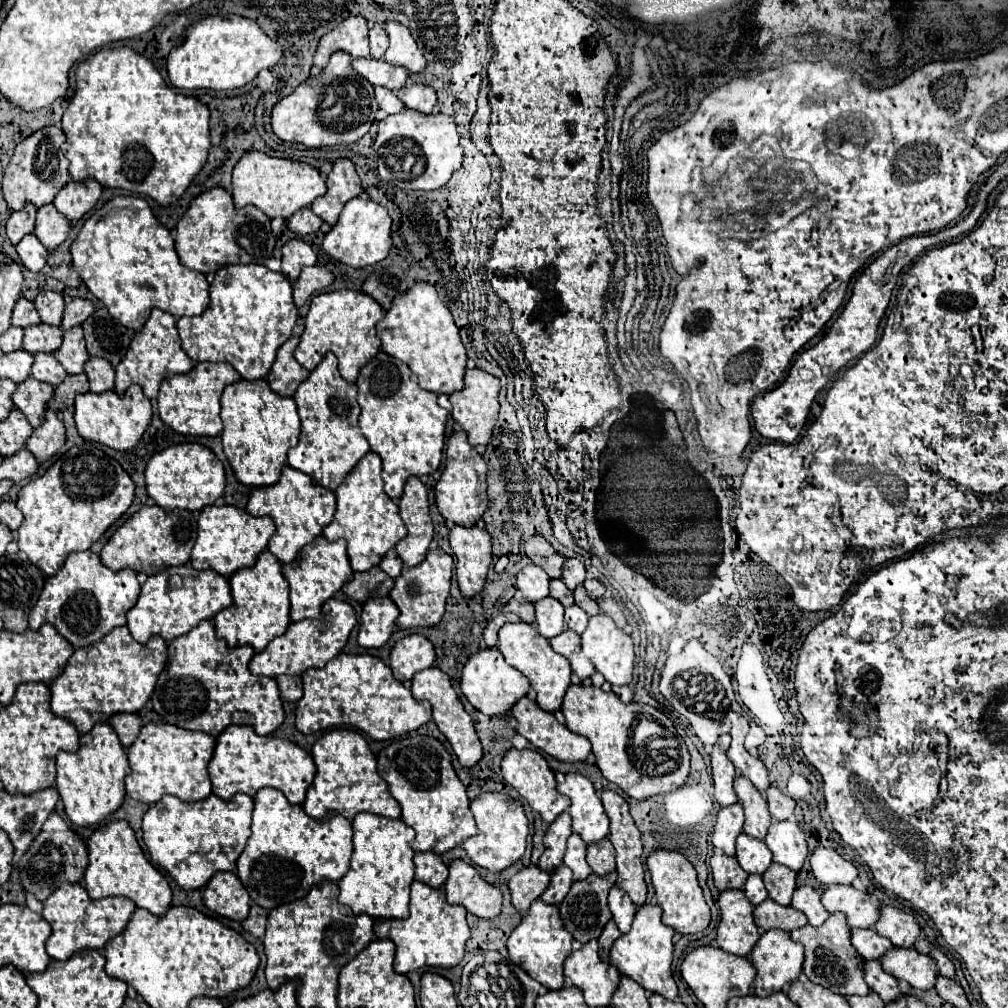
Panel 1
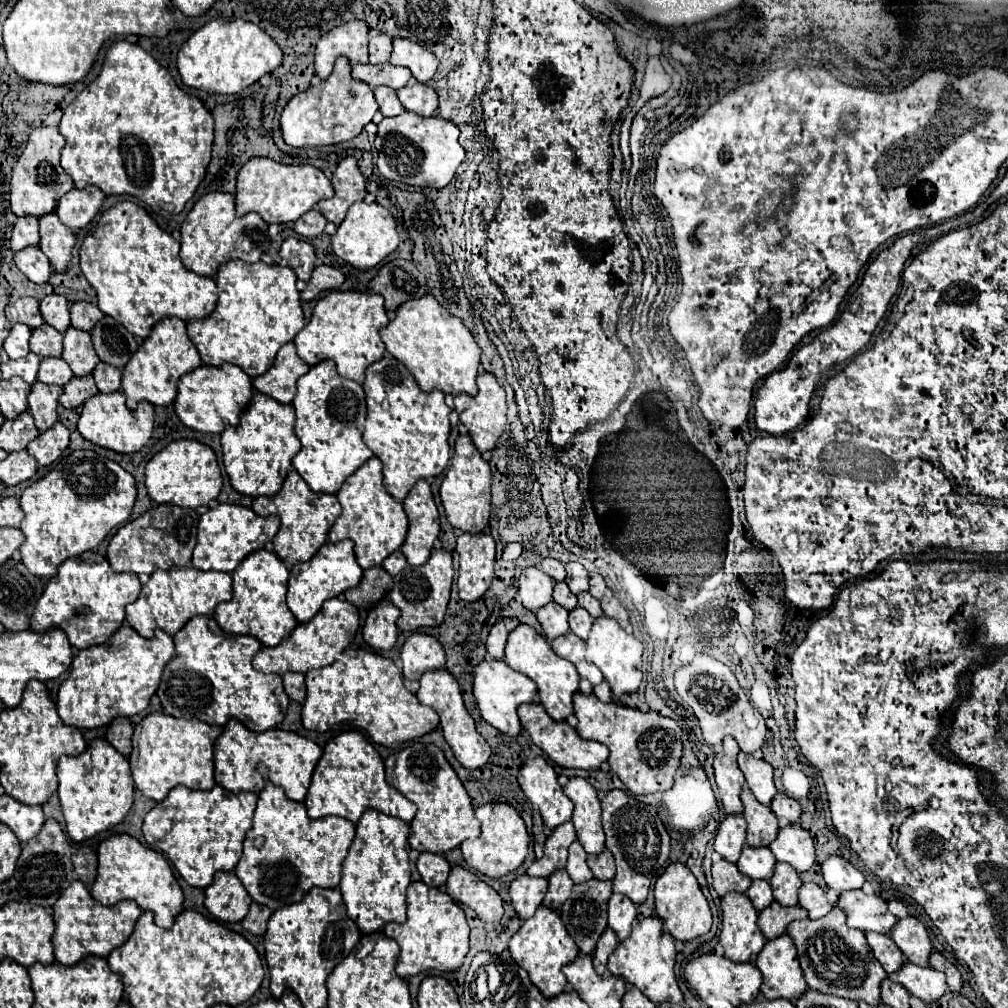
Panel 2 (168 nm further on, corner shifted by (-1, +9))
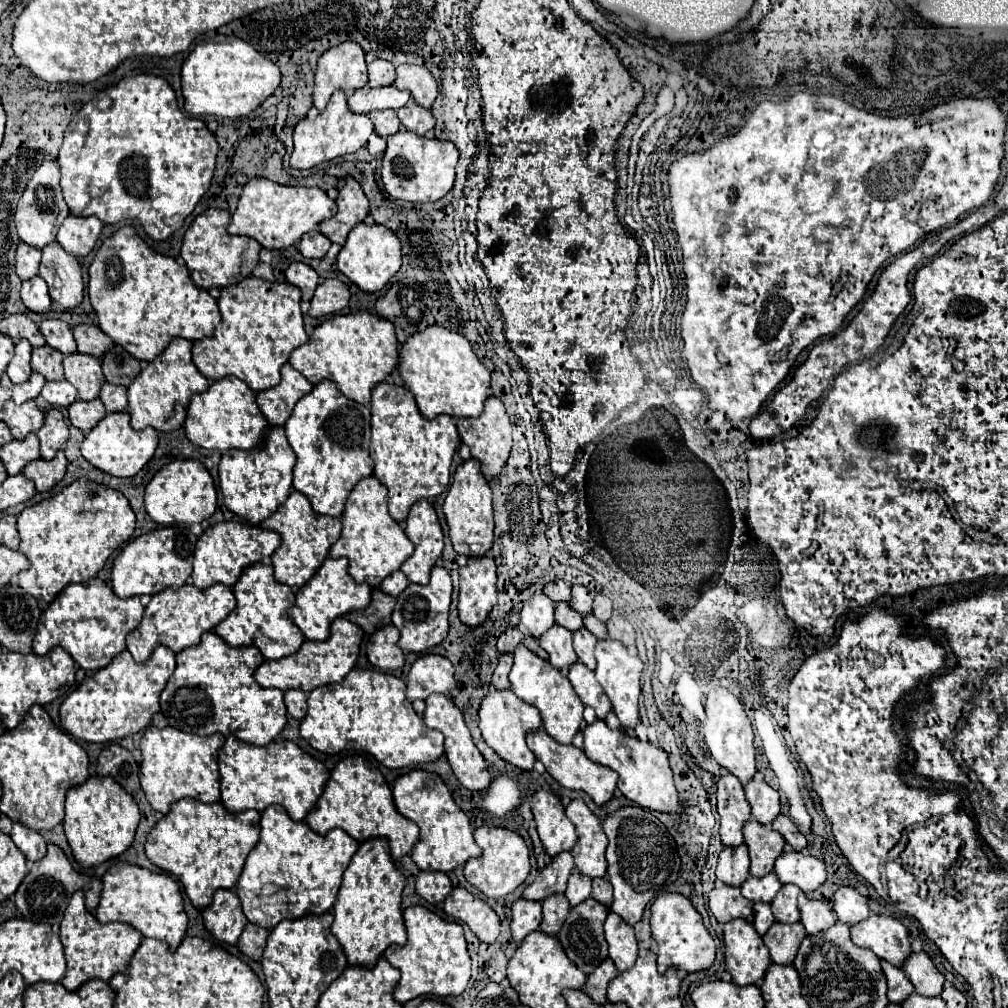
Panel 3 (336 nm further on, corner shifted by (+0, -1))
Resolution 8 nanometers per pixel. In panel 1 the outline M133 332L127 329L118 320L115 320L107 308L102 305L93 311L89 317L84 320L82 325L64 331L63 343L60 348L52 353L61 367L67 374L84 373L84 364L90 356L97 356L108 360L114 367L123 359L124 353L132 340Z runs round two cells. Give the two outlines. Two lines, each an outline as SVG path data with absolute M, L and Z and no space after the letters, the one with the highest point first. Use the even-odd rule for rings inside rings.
M104 305L96 307L82 327L88 354L108 360L116 367L127 352L133 332L115 320Z
M82 325L64 331L63 343L59 349L52 353L52 356L61 364L68 375L84 373L84 364L90 358L90 354L86 350Z

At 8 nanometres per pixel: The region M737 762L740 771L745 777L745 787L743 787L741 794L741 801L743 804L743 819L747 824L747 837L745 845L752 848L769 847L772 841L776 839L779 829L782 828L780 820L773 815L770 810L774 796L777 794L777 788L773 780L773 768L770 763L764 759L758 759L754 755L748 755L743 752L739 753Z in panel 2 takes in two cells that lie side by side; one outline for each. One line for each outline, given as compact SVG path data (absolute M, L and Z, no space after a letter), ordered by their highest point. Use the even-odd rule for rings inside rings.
M739 753L737 762L740 771L745 777L745 784L752 791L754 797L764 806L769 806L777 794L773 780L773 768L764 759L754 755Z
M746 785L742 790L741 801L743 819L747 824L745 845L752 848L769 847L778 836L779 829L782 828L780 820L773 815L770 806L764 806L756 800Z

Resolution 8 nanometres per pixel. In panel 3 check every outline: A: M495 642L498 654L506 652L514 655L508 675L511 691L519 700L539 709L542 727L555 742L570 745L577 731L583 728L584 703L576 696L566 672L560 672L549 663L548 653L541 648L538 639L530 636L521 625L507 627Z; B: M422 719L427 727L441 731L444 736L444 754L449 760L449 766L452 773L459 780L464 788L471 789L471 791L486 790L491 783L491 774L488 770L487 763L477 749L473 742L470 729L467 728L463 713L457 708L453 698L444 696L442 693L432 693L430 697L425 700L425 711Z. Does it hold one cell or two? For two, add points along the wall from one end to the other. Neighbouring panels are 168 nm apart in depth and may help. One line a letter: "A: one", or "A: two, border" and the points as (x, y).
A: two, border (512, 654), (514, 649), (522, 643), (547, 660)
B: one

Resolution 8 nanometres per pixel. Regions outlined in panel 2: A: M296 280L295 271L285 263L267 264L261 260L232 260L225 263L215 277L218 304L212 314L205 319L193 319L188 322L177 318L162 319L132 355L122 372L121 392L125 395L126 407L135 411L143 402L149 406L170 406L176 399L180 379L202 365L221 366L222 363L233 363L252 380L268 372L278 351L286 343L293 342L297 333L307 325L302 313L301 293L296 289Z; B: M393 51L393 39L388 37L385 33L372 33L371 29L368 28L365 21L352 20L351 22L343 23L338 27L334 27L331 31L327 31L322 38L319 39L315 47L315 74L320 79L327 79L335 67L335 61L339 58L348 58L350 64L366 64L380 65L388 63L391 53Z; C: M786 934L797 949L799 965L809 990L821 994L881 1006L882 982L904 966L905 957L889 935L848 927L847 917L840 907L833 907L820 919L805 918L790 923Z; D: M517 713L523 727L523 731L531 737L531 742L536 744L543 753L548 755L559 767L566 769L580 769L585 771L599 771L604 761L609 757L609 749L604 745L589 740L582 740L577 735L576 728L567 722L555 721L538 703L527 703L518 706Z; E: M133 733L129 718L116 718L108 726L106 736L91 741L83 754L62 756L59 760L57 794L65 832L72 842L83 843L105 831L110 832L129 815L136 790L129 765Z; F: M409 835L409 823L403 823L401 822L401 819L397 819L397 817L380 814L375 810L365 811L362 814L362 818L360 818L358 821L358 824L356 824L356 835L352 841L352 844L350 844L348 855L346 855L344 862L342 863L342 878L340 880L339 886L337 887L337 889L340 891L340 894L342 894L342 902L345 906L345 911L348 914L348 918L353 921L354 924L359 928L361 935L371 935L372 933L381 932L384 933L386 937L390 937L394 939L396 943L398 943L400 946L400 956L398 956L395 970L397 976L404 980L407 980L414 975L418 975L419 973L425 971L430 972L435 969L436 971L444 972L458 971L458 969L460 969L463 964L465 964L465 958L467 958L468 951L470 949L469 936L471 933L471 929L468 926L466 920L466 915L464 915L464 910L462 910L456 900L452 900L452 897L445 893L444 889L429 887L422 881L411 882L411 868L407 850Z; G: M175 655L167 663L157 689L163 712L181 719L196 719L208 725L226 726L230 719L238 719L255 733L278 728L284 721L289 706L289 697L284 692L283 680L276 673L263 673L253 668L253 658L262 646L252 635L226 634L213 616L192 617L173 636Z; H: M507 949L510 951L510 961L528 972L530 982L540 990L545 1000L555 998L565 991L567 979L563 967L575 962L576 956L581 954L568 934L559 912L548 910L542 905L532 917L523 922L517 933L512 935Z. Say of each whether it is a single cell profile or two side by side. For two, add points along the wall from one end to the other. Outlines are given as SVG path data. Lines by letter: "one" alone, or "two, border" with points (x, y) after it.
A: two, border (187, 322), (187, 335), (197, 350), (203, 364)
B: two, border (372, 33), (368, 39), (369, 61)
C: two, border (865, 932), (867, 944), (881, 964), (881, 967), (888, 974)
D: one
E: two, border (105, 737), (112, 746), (128, 758)
F: two, border (410, 881), (405, 892), (406, 919), (401, 923), (388, 922), (381, 931)
G: one
H: one

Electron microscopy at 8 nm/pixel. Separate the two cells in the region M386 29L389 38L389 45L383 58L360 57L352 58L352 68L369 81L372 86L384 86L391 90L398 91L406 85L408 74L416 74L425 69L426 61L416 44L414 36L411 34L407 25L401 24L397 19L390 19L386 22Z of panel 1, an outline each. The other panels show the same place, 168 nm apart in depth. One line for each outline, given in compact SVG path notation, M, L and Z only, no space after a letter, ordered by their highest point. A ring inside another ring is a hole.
M392 18L386 22L386 29L389 45L383 56L384 60L390 64L404 66L411 74L423 71L426 65L425 57L407 25Z
M352 58L351 65L372 86L384 86L384 88L394 91L398 91L406 85L409 74L404 66L390 64L384 58Z

